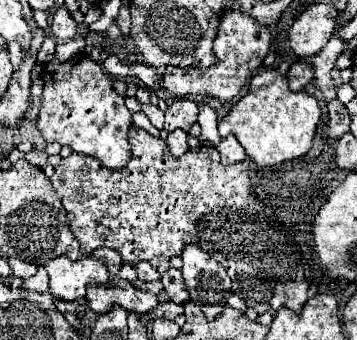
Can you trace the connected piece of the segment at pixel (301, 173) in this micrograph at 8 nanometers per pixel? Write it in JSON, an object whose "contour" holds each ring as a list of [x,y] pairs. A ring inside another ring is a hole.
{"contour":[[[133,125],[133,155],[127,169],[111,173],[103,169],[103,165],[99,165],[99,161],[95,161],[93,157],[71,153],[55,167],[51,183],[67,211],[69,227],[79,239],[83,255],[89,255],[97,247],[109,247],[123,257],[123,263],[135,265],[139,261],[147,261],[157,267],[161,259],[181,255],[183,245],[197,243],[227,269],[233,281],[233,293],[239,295],[247,303],[247,307],[255,309],[259,315],[275,315],[281,307],[299,313],[309,299],[307,269],[311,269],[313,259],[311,217],[319,211],[319,205],[327,199],[327,193],[331,193],[327,187],[323,187],[323,177],[327,181],[331,157],[329,147],[331,145],[325,133],[317,133],[313,139],[313,147],[307,155],[275,167],[263,167],[263,191],[261,195],[253,195],[249,183],[249,159],[235,165],[223,165],[219,161],[219,151],[211,145],[201,145],[197,149],[189,149],[181,157],[173,157],[161,139]]]}

